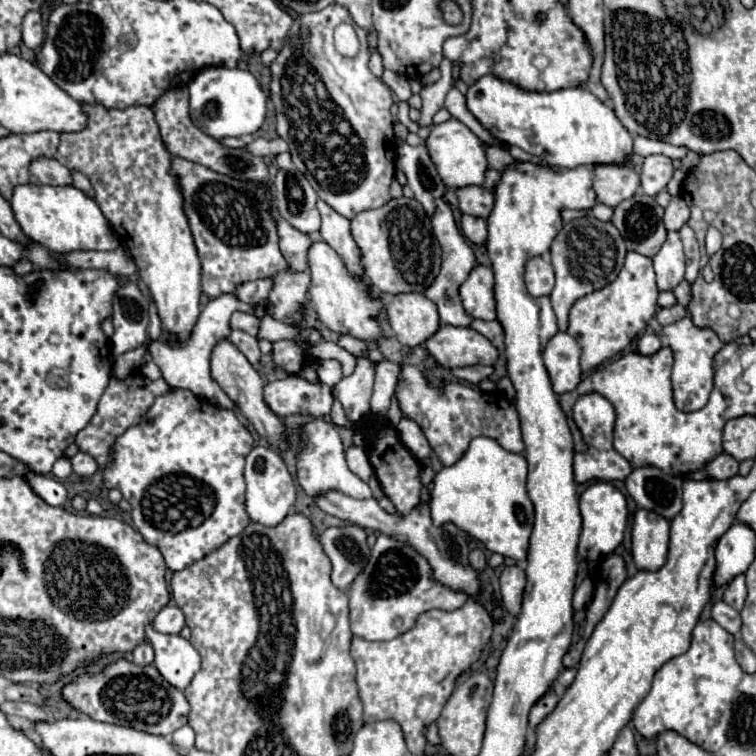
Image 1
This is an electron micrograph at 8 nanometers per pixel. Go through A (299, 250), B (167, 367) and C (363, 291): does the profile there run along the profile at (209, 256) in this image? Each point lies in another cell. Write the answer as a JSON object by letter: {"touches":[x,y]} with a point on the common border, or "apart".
{"A":{"touches":[282,251]},"B":{"touches":[220,296]},"C":{"touches":[310,284]}}

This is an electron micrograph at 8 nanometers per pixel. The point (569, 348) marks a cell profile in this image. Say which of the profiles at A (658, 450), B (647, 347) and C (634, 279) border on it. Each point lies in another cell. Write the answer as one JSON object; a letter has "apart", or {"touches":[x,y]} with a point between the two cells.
{"A":{"touches":[571,390]},"B":"apart","C":{"touches":[580,349]}}

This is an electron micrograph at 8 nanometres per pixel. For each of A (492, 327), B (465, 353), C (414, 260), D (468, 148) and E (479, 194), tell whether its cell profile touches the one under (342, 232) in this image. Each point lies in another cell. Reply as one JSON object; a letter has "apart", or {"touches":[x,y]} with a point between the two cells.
{"A":"apart","B":"apart","C":{"touches":[358,249]},"D":"apart","E":"apart"}

